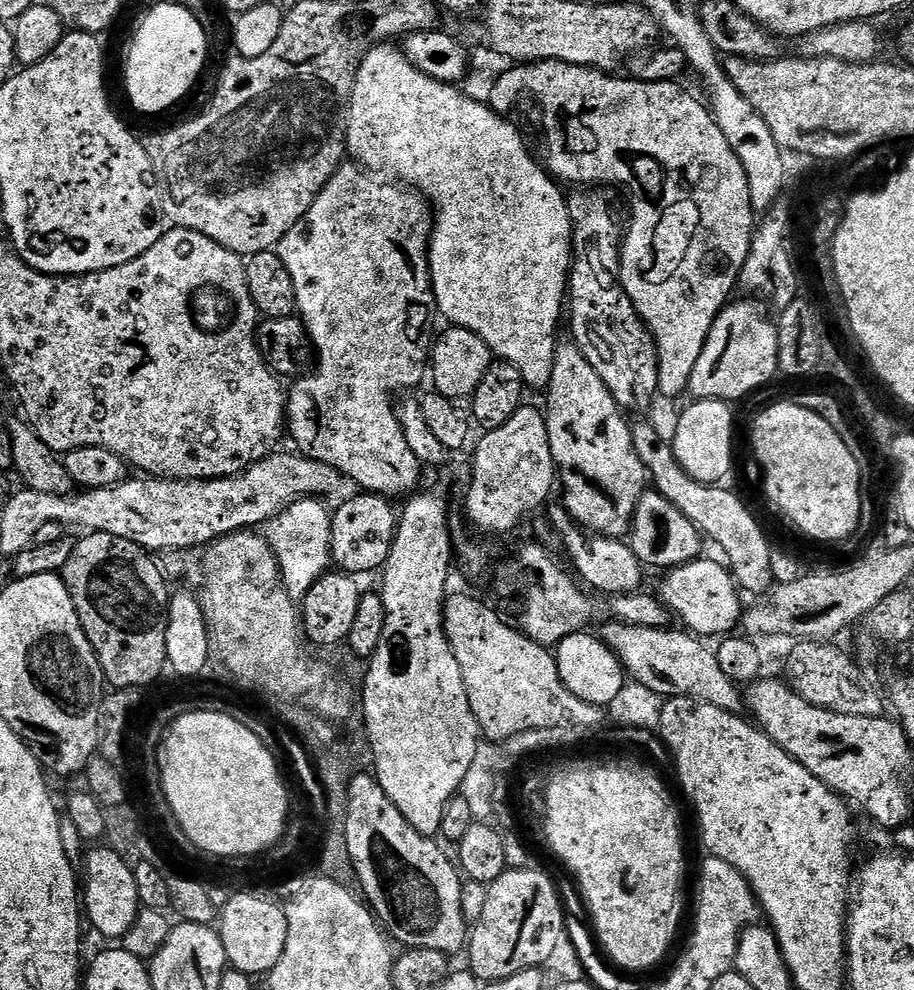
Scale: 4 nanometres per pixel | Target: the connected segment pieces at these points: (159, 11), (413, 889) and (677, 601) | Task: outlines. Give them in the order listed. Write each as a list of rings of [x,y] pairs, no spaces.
[[[174,2],[156,4],[141,18],[124,64],[128,100],[138,111],[164,112],[195,86],[208,60],[208,36],[204,32],[205,25]]]
[[[355,775],[349,782],[348,790],[346,846],[350,846],[350,858],[354,858],[359,887],[364,887],[363,895],[379,923],[387,929],[393,941],[401,940],[408,948],[425,948],[449,954],[463,953],[470,928],[462,910],[462,876],[457,865],[448,861],[447,854],[435,844],[437,841],[433,837],[423,836],[414,830],[414,826],[410,826],[410,822],[406,822],[398,806],[386,798],[386,790],[382,790],[375,775]]]
[[[701,558],[671,569],[665,575],[668,577],[665,578],[664,585],[658,589],[659,595],[668,605],[668,611],[673,617],[677,621],[681,620],[684,623],[681,625],[687,631],[701,638],[723,637],[731,633],[735,629],[732,627],[735,624],[737,627],[742,620],[741,593],[738,591],[736,580],[731,571],[719,559],[717,560]]]

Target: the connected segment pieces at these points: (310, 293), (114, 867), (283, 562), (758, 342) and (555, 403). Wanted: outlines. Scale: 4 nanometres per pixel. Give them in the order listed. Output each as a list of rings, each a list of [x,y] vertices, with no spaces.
[[[345,162],[341,164],[340,169],[330,178],[328,185],[320,191],[318,198],[314,198],[314,206],[310,206],[304,219],[299,220],[284,235],[278,245],[279,256],[285,263],[285,269],[294,282],[298,316],[306,327],[314,351],[314,370],[316,366],[316,373],[313,376],[310,376],[311,374],[301,375],[293,383],[297,384],[293,388],[287,389],[286,432],[289,437],[292,435],[293,442],[297,444],[295,447],[303,455],[310,460],[317,460],[326,466],[337,468],[341,477],[348,479],[349,476],[360,487],[357,489],[364,492],[375,492],[377,496],[397,498],[396,496],[404,495],[407,497],[417,491],[416,483],[420,480],[420,470],[422,470],[422,463],[415,456],[414,451],[410,450],[402,426],[399,425],[392,395],[402,391],[403,388],[416,388],[423,380],[425,383],[430,372],[430,344],[429,341],[424,341],[420,335],[427,330],[432,315],[435,317],[438,312],[436,296],[432,292],[432,275],[428,273],[428,245],[432,238],[434,209],[422,193],[411,187],[400,182],[379,184],[372,176],[375,175],[369,174],[363,167],[357,166],[355,163]]]
[[[93,847],[86,856],[88,877],[82,880],[82,908],[86,920],[93,924],[104,936],[122,938],[134,926],[136,915],[140,913],[138,886],[134,882],[133,865],[127,864],[112,848]]]
[[[316,498],[296,500],[289,508],[284,508],[275,518],[263,525],[262,534],[275,552],[283,585],[292,600],[300,602],[308,595],[331,563],[332,512]]]
[[[749,296],[742,298],[726,304],[711,327],[706,346],[688,379],[687,393],[693,399],[735,402],[779,373],[777,328],[768,320],[767,303]]]
[[[575,342],[557,343],[554,366],[546,389],[548,408],[548,437],[550,450],[556,463],[559,487],[564,487],[562,503],[581,528],[598,536],[624,538],[629,535],[632,515],[640,501],[640,496],[649,487],[650,479],[646,466],[638,456],[632,441],[632,424],[616,399],[610,394],[606,382],[598,378],[594,366],[582,354]]]

